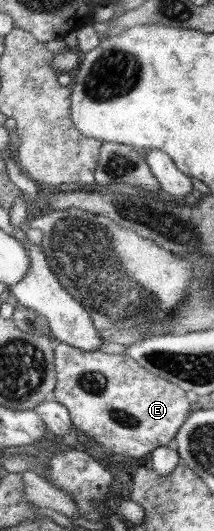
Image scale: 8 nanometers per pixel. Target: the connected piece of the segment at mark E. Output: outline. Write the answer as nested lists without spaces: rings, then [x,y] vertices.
[[[54,342],[56,387],[51,398],[68,408],[72,423],[102,448],[112,454],[142,457],[156,447],[173,444],[175,435],[187,420],[191,410],[186,391],[167,379],[158,377],[136,363],[128,354],[108,354],[101,350],[86,351]]]

